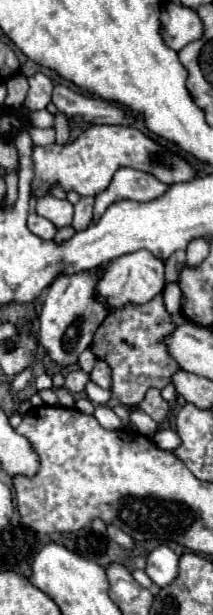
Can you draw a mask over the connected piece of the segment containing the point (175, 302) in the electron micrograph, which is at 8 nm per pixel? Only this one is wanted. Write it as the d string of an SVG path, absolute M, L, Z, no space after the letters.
M168 283L162 291L162 297L164 297L164 305L166 305L166 311L168 313L180 313L180 287L178 283Z

